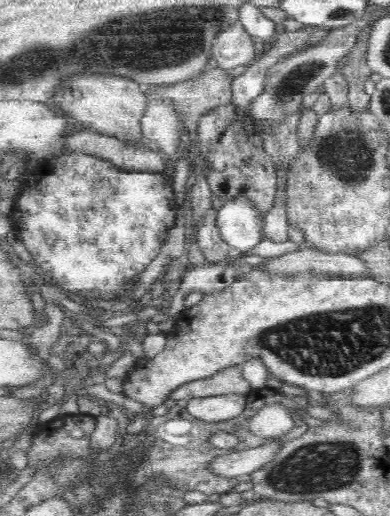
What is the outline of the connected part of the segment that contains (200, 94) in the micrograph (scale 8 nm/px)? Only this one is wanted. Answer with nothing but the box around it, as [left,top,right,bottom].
[158,67,234,132]

